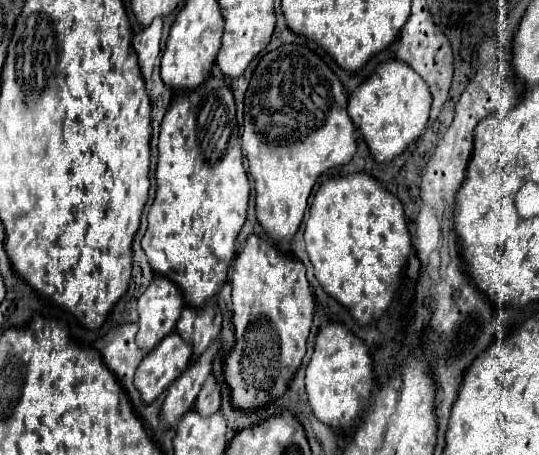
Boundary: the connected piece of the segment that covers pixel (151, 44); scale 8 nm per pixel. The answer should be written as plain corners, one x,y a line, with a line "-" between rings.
153,20
153,24
147,30
141,30
139,34
133,36
133,48
135,48
137,56
139,56
139,68
141,68
141,74
143,74
145,80
151,78
155,60
157,60
157,56
161,52
161,48
159,48
161,28
163,28
163,22

